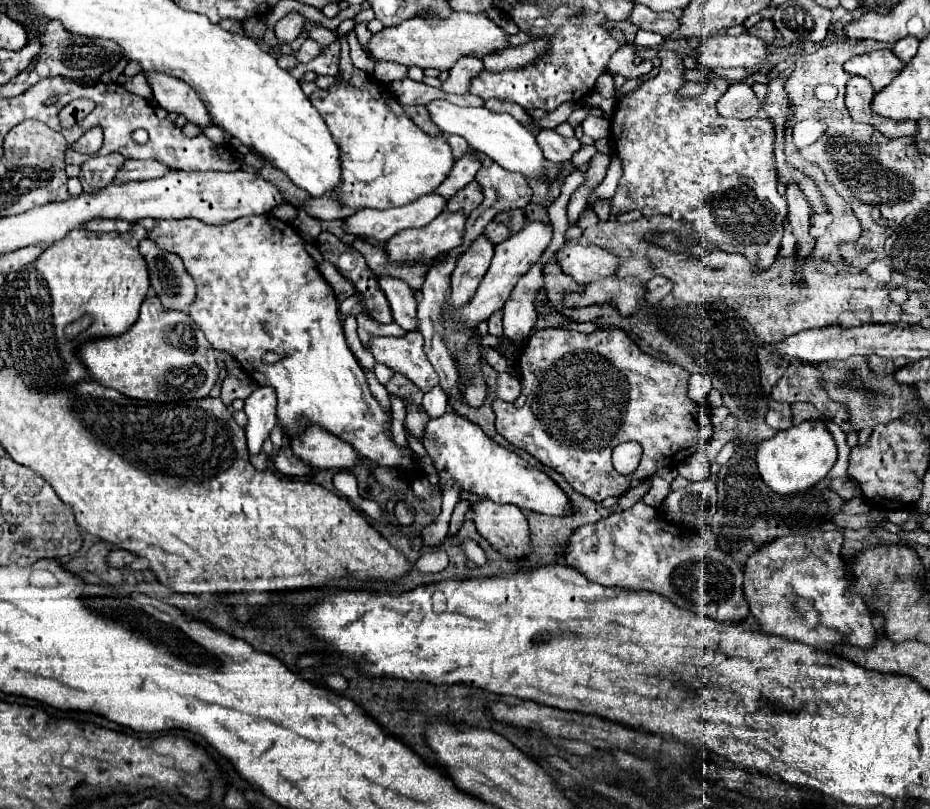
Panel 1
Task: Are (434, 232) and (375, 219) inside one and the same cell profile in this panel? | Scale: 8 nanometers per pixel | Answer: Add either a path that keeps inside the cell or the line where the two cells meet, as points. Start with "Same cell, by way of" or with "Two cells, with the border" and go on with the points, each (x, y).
Two cells, with the border (385, 243), (394, 234), (400, 233), (402, 230), (427, 226), (440, 212), (446, 209)

